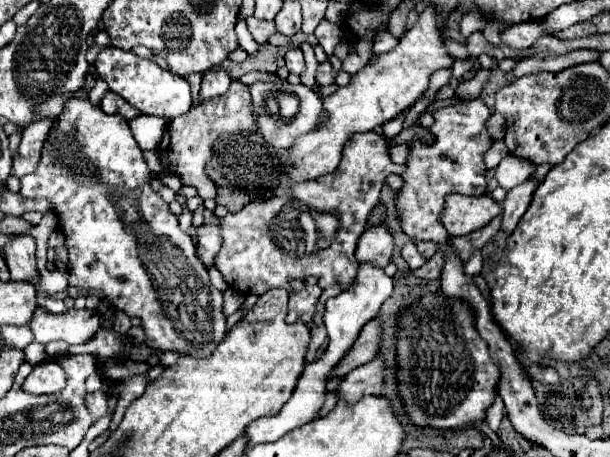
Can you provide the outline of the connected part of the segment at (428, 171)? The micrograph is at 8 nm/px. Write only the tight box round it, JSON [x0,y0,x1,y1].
[397,100,491,250]

